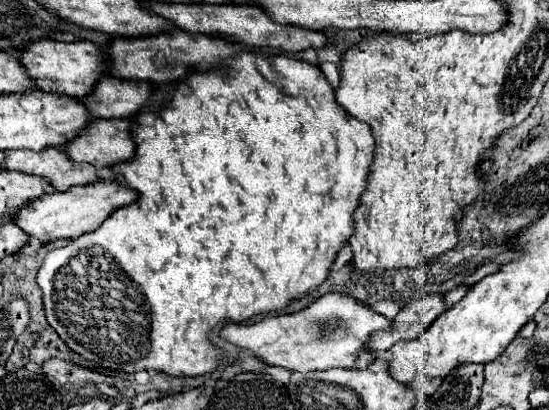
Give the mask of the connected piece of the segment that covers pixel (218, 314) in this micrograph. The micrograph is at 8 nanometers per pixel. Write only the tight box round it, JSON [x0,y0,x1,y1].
[38,52,374,376]

